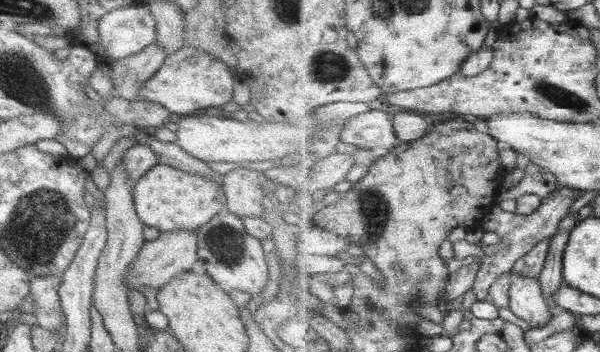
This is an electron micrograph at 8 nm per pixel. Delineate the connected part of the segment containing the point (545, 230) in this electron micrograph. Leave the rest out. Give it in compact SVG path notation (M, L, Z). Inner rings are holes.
M559 187L553 195L543 198L543 204L539 206L539 209L529 215L510 212L499 205L493 206L491 213L487 214L480 224L480 228L483 231L499 235L502 240L493 245L482 245L485 254L481 259L482 266L479 268L473 287L476 299L481 301L489 299L491 286L497 279L504 273L510 273L518 261L523 259L524 255L527 255L538 243L552 238L560 230L560 223L564 221L564 217L569 214L569 209L578 199L575 197L577 191L573 190L569 187Z

